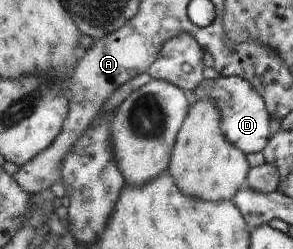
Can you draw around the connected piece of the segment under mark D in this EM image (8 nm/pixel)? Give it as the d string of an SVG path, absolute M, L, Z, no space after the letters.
M222 76L217 78L204 80L194 90L194 98L196 102L200 100L212 100L218 105L220 116L220 124L222 125L226 140L239 148L244 154L252 154L252 152L262 152L266 144L268 144L268 136L270 136L270 111L267 108L266 101L260 96L259 91L251 85L246 79L239 76Z

